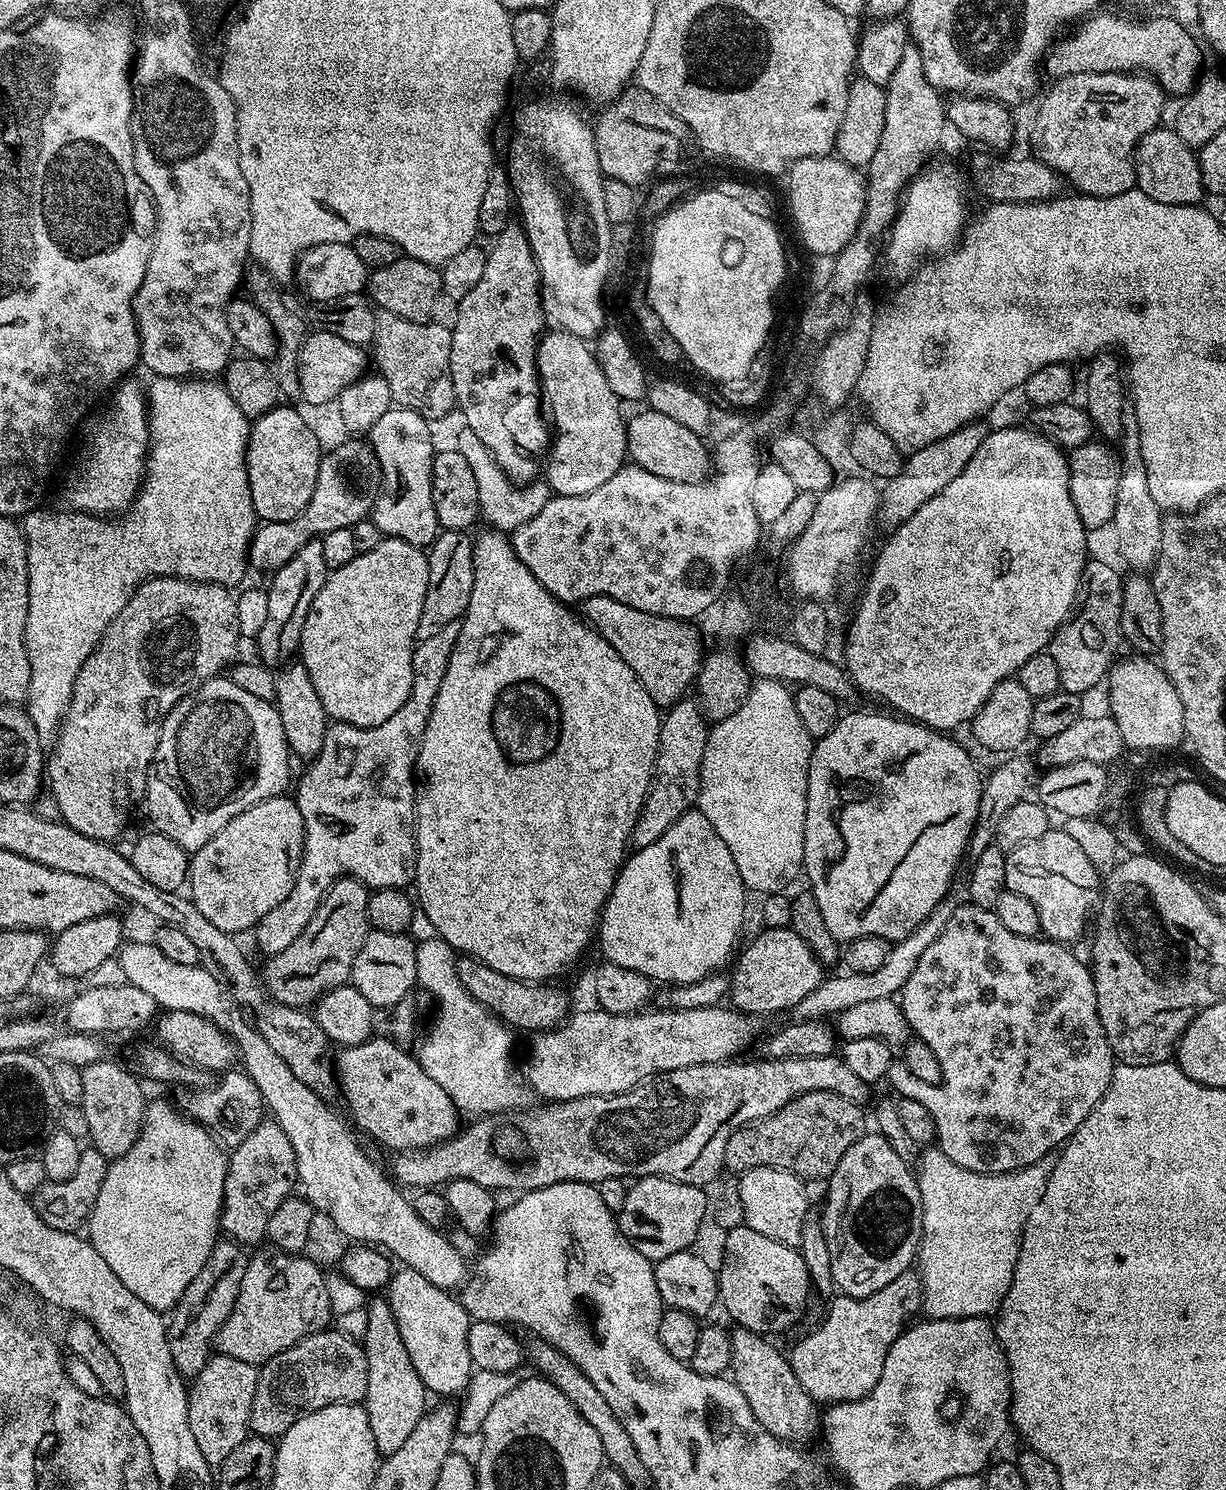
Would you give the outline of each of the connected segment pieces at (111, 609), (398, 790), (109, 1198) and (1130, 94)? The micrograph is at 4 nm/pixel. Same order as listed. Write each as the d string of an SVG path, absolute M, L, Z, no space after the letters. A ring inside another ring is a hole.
M158 376L151 381L152 385L147 385L146 399L148 401L148 458L146 461L146 467L144 469L144 479L142 481L142 487L136 494L135 500L128 505L126 511L119 517L120 524L111 524L111 519L101 518L94 516L86 512L77 512L75 510L63 510L64 512L44 512L45 510L33 510L23 517L22 527L24 530L24 537L28 543L28 613L26 614L26 634L24 635L24 641L26 642L26 650L28 651L28 657L30 658L30 686L28 687L28 699L26 701L26 711L28 717L34 722L34 730L38 730L38 738L41 744L48 746L55 741L57 732L60 731L60 724L64 721L64 715L66 710L70 706L70 698L72 697L72 691L74 690L74 682L78 678L78 670L82 670L82 666L86 662L86 658L90 658L90 654L95 650L97 644L104 636L104 631L110 626L110 622L118 614L118 610L122 610L122 606L126 606L126 602L134 594L134 590L142 582L147 580L153 580L155 576L177 576L183 580L197 580L203 584L223 584L225 586L233 586L244 576L244 567L249 567L250 561L248 558L248 547L252 544L252 533L256 531L258 527L258 517L254 510L254 502L250 498L250 486L248 485L248 471L246 470L246 450L248 449L248 433L250 431L250 421L247 416L242 414L242 410L238 410L238 406L234 406L234 398L230 398L230 394L224 389L223 383L209 382L204 378L185 378L183 380L175 380L169 376Z
M454 623L446 626L446 630L438 630L434 638L417 643L412 655L414 682L410 698L402 702L398 714L373 728L333 723L322 742L322 750L305 767L308 769L294 791L304 823L304 856L290 894L254 929L256 944L265 957L277 956L306 930L332 883L343 876L361 880L372 890L407 889L415 881L416 759L459 633L459 623Z
M164 1100L151 1101L147 1105L140 1136L130 1146L128 1152L109 1163L108 1173L102 1182L102 1190L98 1190L98 1202L94 1202L92 1217L88 1219L86 1225L87 1239L91 1240L94 1250L98 1250L98 1254L102 1254L102 1258L106 1258L106 1266L110 1266L110 1270L114 1270L114 1274L118 1274L122 1286L126 1286L126 1290L130 1290L130 1294L142 1298L142 1302L146 1302L146 1306L156 1309L161 1314L176 1307L183 1297L183 1292L194 1282L194 1278L198 1277L198 1272L206 1266L211 1250L218 1241L218 1233L221 1231L220 1207L224 1205L224 1183L228 1169L228 1156L216 1137L207 1128L203 1128L195 1120L185 1115L183 1111L180 1112L175 1112Z
M1091 72L1090 74L1070 74L1059 77L1056 84L1044 96L1044 101L1040 104L1040 109L1036 112L1036 150L1034 156L1046 166L1050 167L1063 178L1073 184L1077 193L1085 196L1097 196L1098 198L1110 198L1114 194L1126 194L1130 189L1136 187L1136 145L1140 139L1155 128L1161 127L1160 115L1164 112L1164 100L1166 94L1160 89L1159 84L1148 74L1137 74L1135 72Z

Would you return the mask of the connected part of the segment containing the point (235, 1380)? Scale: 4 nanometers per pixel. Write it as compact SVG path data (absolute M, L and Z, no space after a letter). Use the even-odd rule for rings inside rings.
M219 1354L210 1355L201 1372L191 1381L188 1389L190 1431L194 1433L194 1442L198 1442L198 1450L202 1450L202 1458L206 1458L208 1464L223 1464L234 1450L238 1450L240 1443L248 1439L250 1406L257 1386L257 1365Z

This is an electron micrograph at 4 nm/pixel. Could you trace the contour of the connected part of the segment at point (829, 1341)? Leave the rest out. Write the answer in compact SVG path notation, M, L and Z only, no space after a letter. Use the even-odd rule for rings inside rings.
M909 1270L898 1274L894 1282L886 1282L882 1290L874 1290L874 1294L840 1294L837 1297L829 1306L824 1321L809 1336L802 1337L790 1351L792 1369L798 1382L802 1382L806 1394L813 1401L824 1403L824 1406L840 1404L844 1400L860 1400L878 1386L888 1347L900 1337L913 1319L911 1316L921 1311L924 1284L920 1281L919 1271Z

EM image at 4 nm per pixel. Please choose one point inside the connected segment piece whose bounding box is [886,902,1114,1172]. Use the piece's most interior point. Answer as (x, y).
(1029, 1099)

